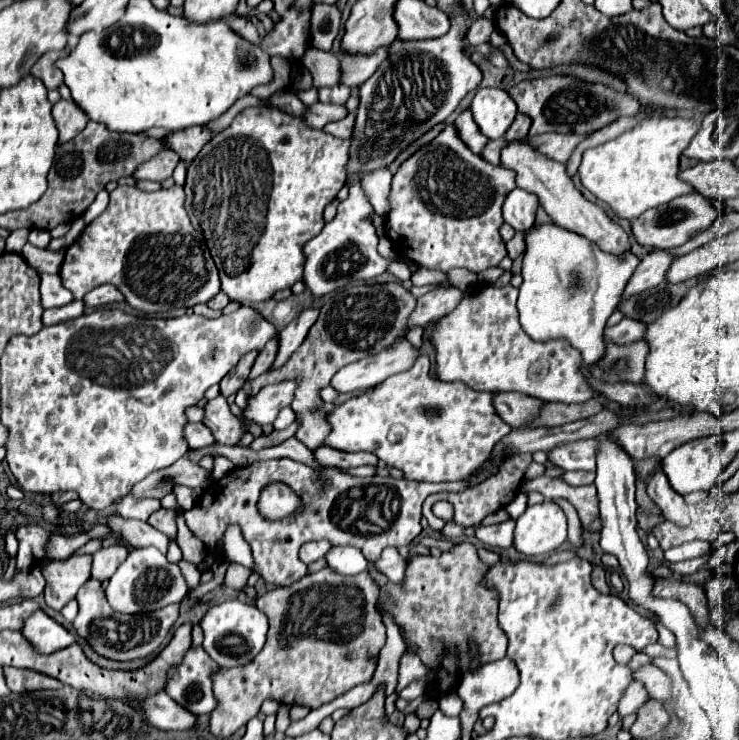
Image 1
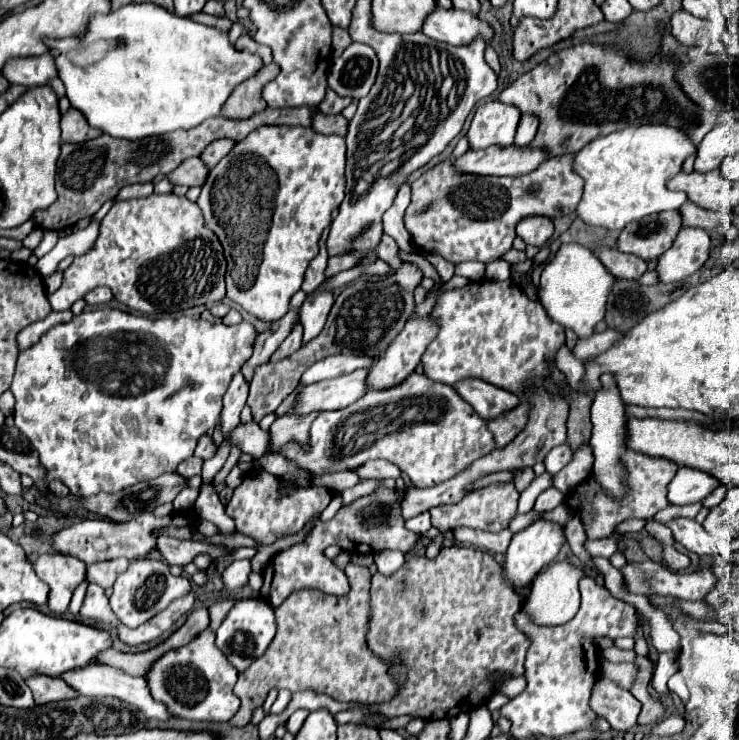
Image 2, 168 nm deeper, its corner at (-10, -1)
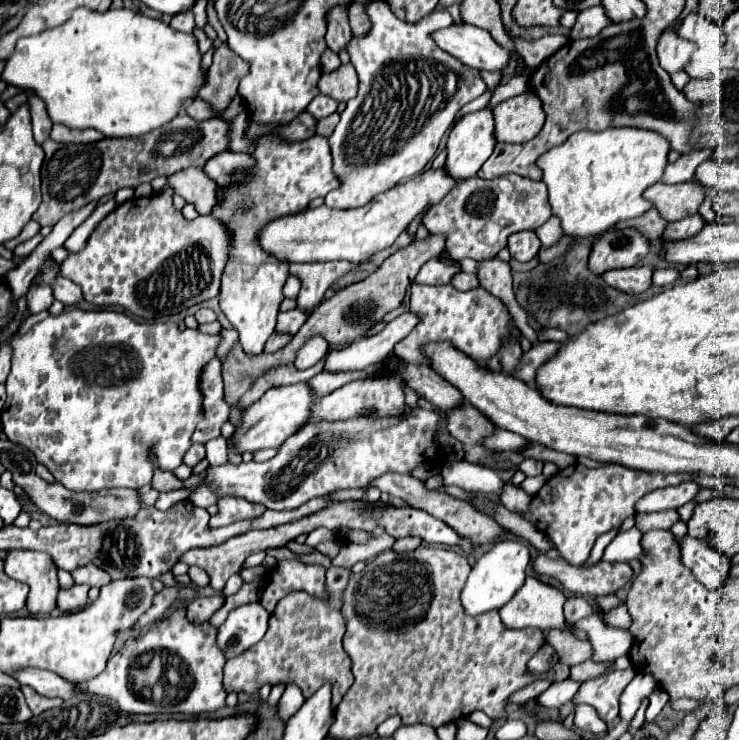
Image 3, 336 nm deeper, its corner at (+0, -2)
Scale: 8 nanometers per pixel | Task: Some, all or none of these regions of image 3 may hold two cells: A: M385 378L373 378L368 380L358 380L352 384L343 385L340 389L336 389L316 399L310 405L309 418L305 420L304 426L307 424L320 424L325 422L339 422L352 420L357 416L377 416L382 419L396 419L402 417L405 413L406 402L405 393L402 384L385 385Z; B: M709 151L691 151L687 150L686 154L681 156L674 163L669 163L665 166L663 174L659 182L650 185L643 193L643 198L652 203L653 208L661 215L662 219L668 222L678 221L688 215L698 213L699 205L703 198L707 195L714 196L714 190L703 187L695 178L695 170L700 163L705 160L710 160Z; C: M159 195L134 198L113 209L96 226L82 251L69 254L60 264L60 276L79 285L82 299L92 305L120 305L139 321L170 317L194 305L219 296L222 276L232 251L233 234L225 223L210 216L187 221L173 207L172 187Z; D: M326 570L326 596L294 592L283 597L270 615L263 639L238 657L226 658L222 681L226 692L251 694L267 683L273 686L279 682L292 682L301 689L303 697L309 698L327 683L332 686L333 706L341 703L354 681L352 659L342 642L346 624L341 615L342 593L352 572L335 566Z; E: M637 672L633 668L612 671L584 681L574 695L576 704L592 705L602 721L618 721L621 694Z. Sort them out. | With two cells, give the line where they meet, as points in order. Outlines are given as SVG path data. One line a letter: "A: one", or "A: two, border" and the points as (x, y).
A: one
B: two, border (693, 180), (676, 183), (659, 182)
C: one
D: one
E: one

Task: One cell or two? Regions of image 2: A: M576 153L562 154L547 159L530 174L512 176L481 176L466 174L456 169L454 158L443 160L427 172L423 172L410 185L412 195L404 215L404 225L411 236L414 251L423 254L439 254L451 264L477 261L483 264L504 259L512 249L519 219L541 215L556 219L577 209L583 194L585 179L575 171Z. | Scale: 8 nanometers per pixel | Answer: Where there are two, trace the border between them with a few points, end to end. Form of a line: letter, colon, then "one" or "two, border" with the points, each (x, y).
A: one

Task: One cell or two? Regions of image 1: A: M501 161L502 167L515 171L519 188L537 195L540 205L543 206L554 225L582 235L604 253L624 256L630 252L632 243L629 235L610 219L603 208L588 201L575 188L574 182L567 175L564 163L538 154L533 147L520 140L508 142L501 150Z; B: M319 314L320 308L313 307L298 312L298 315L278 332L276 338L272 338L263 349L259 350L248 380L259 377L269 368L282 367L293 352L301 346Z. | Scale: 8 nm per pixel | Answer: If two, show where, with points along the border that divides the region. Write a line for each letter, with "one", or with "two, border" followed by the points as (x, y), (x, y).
A: one
B: two, border (278, 336), (277, 350), (271, 365), (272, 367)

